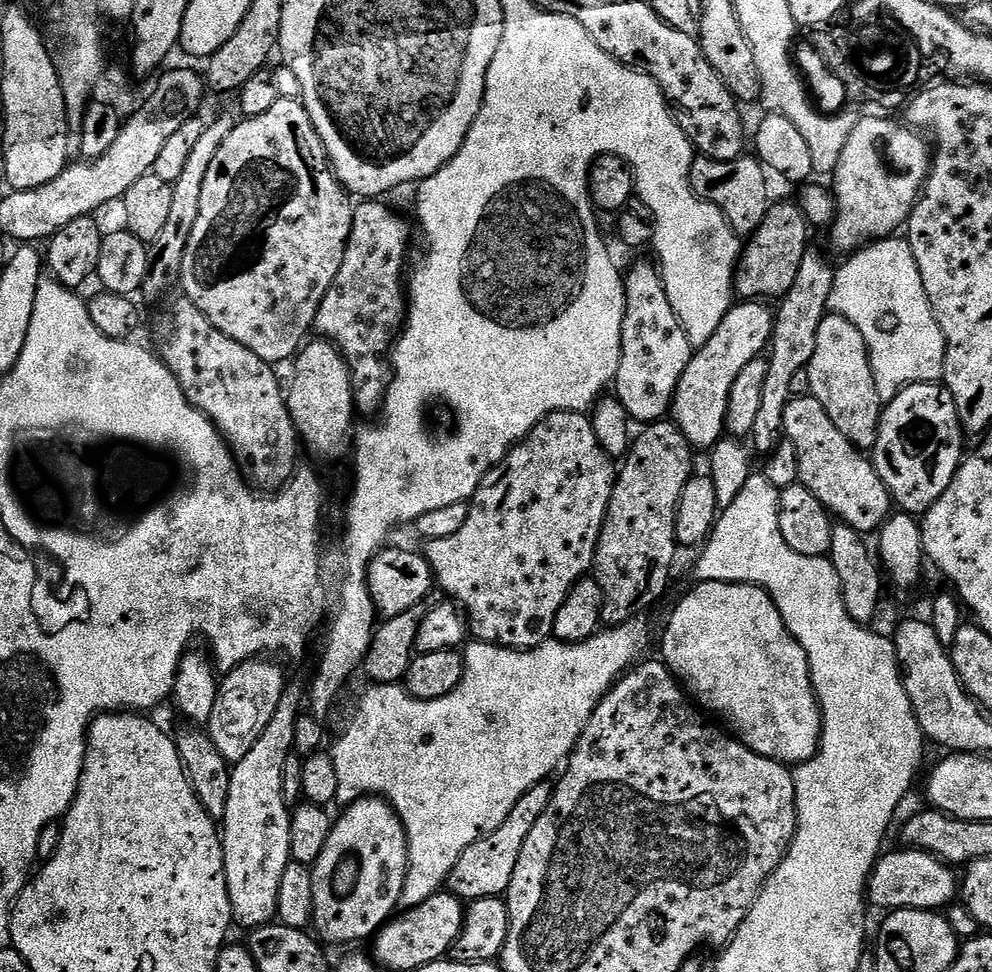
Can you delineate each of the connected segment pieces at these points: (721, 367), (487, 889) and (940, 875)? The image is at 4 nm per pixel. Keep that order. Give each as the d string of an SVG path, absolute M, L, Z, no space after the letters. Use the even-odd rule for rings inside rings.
M745 300L733 303L732 307L728 309L726 318L722 318L718 330L714 330L710 342L706 342L702 347L693 351L686 370L682 370L682 378L678 378L678 386L674 390L674 398L670 409L670 419L673 424L678 426L678 430L682 430L686 442L697 453L711 453L716 445L725 439L726 402L730 402L730 390L734 387L734 381L737 380L739 372L747 364L758 359L763 353L760 352L763 348L765 351L769 347L772 338L774 312L771 307L767 308L764 304L767 303L760 300Z
M548 782L536 784L530 790L526 790L526 794L522 794L522 798L518 798L518 802L514 802L506 822L502 822L502 826L498 826L498 830L494 830L483 836L478 842L474 842L464 851L462 858L458 858L454 870L450 870L446 881L447 891L465 902L491 896L503 897L510 886L510 878L514 878L514 866L518 866L518 854L522 854L522 846L526 842L530 830L534 830L534 822L538 822L538 818L542 818L542 814L546 810L546 806L550 806L552 790L553 785Z
M903 850L888 852L877 859L868 878L867 899L876 908L895 910L898 908L922 908L925 910L944 910L957 899L958 876L951 867L929 852Z

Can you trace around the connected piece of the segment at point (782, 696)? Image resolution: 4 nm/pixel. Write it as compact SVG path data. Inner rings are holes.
M702 580L695 586L693 592L686 593L677 602L664 628L659 653L663 663L697 705L708 707L729 724L727 727L741 744L780 764L805 764L820 748L820 704L812 688L806 650L786 630L786 622L782 622L782 614L778 614L778 606L774 606L766 590L753 584L727 584L717 580Z

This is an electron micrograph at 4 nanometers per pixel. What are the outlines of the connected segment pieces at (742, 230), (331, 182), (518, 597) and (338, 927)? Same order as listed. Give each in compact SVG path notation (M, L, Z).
M748 154L739 156L737 160L696 158L693 159L690 170L690 182L694 194L718 206L718 210L722 210L730 227L741 238L754 235L758 226L762 226L762 218L766 218L770 207L768 178L770 178L769 173L763 164Z
M279 100L266 110L266 114L258 114L241 119L230 130L230 138L222 142L214 163L206 173L206 182L202 182L202 204L198 210L198 222L194 222L194 230L190 230L190 240L186 242L186 252L182 254L182 270L178 281L184 287L183 295L222 334L234 338L234 342L242 342L246 350L254 350L258 358L262 358L273 366L280 366L283 360L291 361L302 345L309 339L313 331L318 306L322 306L322 298L326 298L326 290L338 278L338 270L342 267L342 258L346 254L346 246L352 229L353 197L347 188L336 179L332 164L324 149L322 138L318 138L318 130L314 130L314 122L310 122L310 114L304 109L300 100Z
M552 412L526 437L523 442L510 449L502 462L494 465L482 478L478 490L474 493L468 504L468 517L466 526L458 530L458 534L450 534L450 538L438 538L427 541L422 551L430 562L435 583L445 597L451 598L459 604L466 613L466 623L471 635L482 643L496 644L499 648L519 648L527 650L545 643L552 636L554 618L558 618L558 610L562 610L562 602L570 594L572 587L589 575L596 558L596 547L604 519L608 513L608 503L612 497L612 487L616 485L618 475L617 465L613 457L598 446L598 438L592 429L592 421L582 412Z
M366 796L347 805L343 811L341 816L335 817L330 838L326 838L326 846L322 846L322 854L318 854L316 863L311 865L312 924L317 928L319 939L329 940L332 944L352 944L355 940L367 941L375 937L397 911L408 873L408 839L404 823L387 800Z

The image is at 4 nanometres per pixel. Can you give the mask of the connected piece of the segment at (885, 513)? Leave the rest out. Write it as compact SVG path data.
M810 394L789 400L784 415L783 435L790 442L794 442L794 446L798 446L798 454L803 458L800 462L803 484L808 487L810 494L820 499L822 506L826 506L839 523L850 526L861 534L869 534L868 532L872 531L875 533L884 527L884 521L894 512L892 495L888 493L887 486L876 473L876 466L871 459L852 444L850 438L846 438L846 434L842 434L842 430L834 426L834 422L830 422L830 414L826 414L822 402L818 402Z

